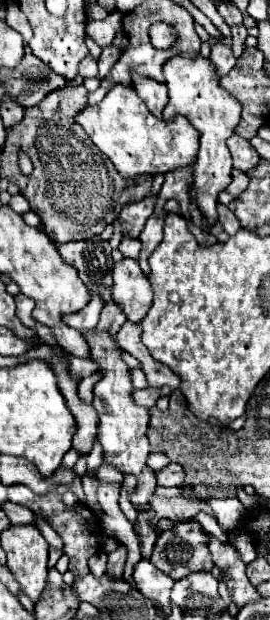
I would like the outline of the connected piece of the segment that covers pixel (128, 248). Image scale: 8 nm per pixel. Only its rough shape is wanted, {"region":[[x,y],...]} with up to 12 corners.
{"region":[[123,237],[119,251],[125,257],[137,259],[141,241]]}

